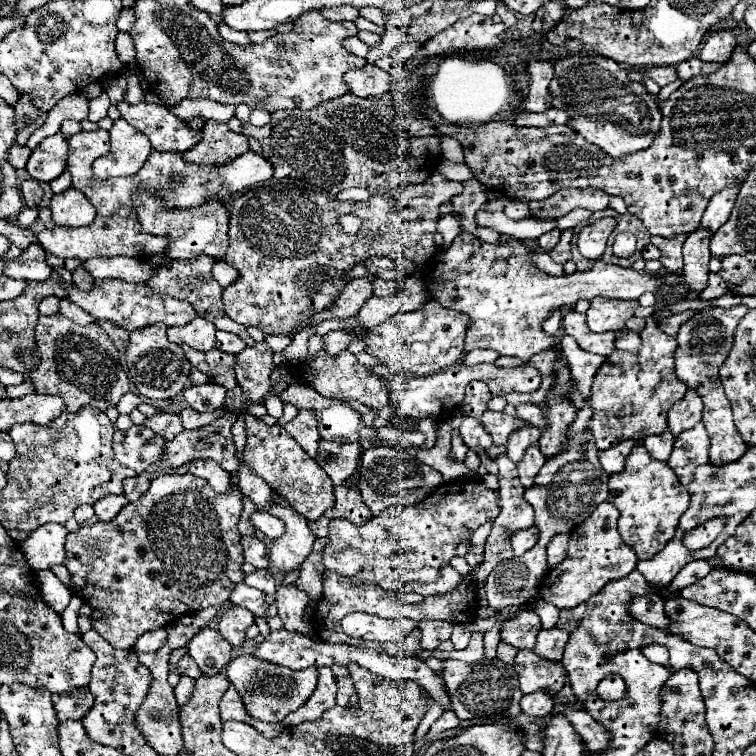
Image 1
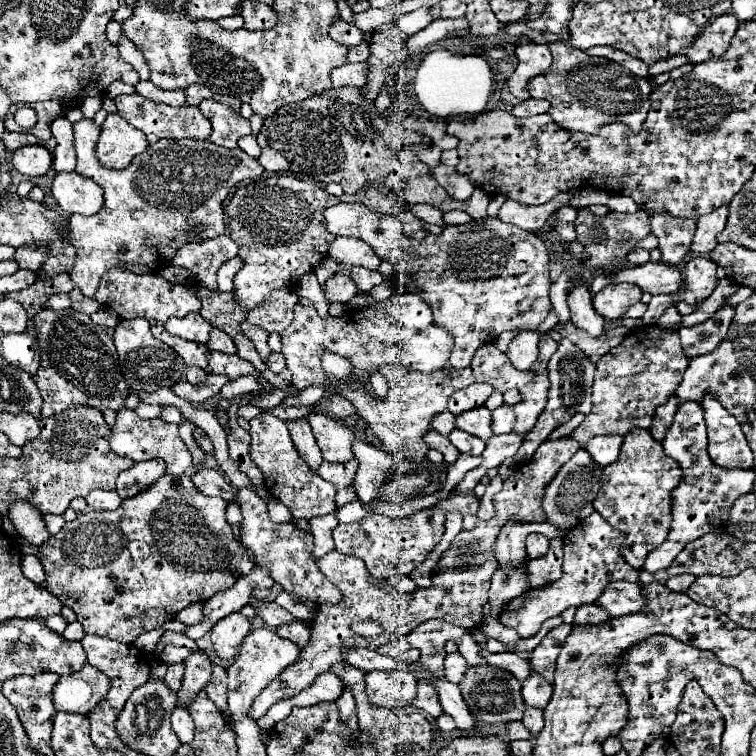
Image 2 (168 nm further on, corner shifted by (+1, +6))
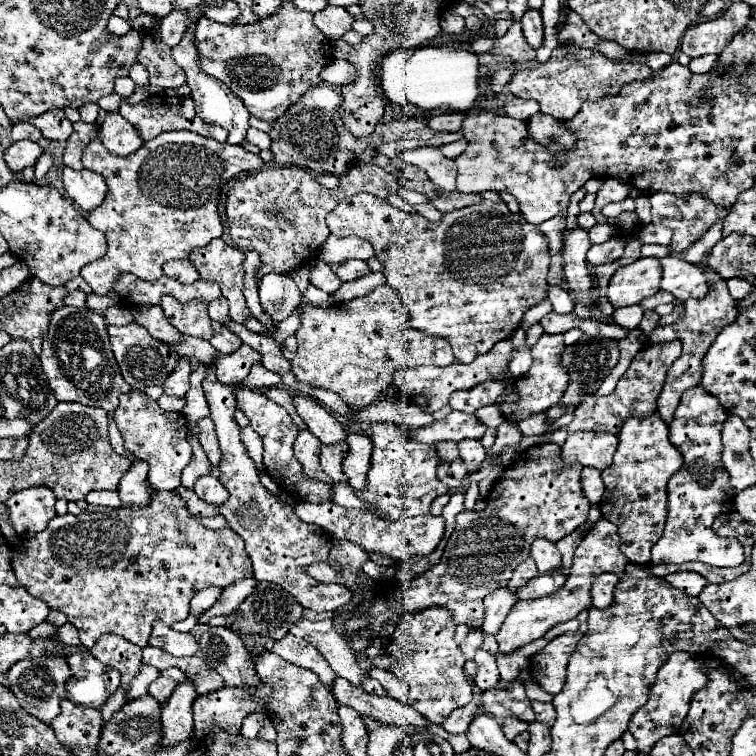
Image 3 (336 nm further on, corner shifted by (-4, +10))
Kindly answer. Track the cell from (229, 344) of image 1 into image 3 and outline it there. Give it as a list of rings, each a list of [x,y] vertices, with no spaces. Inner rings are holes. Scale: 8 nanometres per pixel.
[[[212,322],[214,328],[214,336],[210,338],[210,344],[220,352],[220,354],[232,354],[236,348],[240,348],[240,338],[230,332],[226,326],[222,326],[220,322]]]

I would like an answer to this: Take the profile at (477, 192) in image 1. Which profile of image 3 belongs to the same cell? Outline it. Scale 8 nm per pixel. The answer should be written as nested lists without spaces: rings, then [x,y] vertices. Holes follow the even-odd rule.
[[[424,146],[414,150],[402,150],[398,152],[398,158],[406,164],[414,164],[422,168],[436,186],[440,186],[444,192],[456,190],[456,162],[446,158],[440,148]]]

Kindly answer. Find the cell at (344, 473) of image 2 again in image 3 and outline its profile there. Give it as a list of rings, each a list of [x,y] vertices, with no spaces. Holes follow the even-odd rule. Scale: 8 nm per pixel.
[[[338,442],[332,446],[322,446],[320,448],[320,468],[334,480],[334,482],[346,482],[344,472],[342,472],[342,460],[344,454],[348,452],[346,442]]]

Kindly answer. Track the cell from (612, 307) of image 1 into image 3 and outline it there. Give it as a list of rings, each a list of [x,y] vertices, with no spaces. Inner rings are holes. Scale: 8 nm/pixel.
[[[640,258],[614,272],[608,284],[608,300],[614,308],[638,304],[660,290],[662,264],[658,258]]]

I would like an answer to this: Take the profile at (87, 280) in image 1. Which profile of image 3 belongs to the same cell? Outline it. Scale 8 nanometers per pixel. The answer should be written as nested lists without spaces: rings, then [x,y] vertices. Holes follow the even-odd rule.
[[[184,130],[164,132],[148,142],[142,142],[142,146],[128,156],[110,154],[102,146],[98,136],[90,142],[90,146],[86,146],[82,162],[86,168],[104,176],[108,184],[108,194],[104,202],[88,216],[88,222],[106,234],[108,252],[104,254],[104,258],[84,266],[82,270],[82,278],[92,286],[96,294],[108,294],[116,284],[118,276],[124,272],[130,272],[142,280],[158,280],[162,276],[164,262],[188,258],[194,248],[208,246],[210,240],[220,238],[224,228],[218,216],[218,198],[222,188],[238,174],[256,172],[264,166],[264,162],[256,154],[244,150],[242,146],[222,144],[212,138],[204,138],[196,132]]]

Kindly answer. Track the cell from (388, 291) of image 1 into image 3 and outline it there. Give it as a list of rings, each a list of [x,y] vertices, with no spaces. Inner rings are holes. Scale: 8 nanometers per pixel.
[[[346,260],[342,262],[338,268],[336,268],[336,276],[342,280],[342,282],[352,282],[364,274],[368,274],[368,266],[364,260]]]

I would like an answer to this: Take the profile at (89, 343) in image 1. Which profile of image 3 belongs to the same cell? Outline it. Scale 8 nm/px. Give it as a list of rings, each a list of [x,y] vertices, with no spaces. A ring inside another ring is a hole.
[[[64,306],[52,314],[50,330],[42,344],[40,362],[58,402],[80,402],[84,406],[98,406],[112,414],[118,396],[130,390],[110,350],[104,316],[88,308]]]

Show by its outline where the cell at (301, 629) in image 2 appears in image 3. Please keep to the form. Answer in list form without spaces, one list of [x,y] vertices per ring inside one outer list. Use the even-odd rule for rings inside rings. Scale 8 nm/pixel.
[[[286,634],[286,638],[282,638],[280,642],[274,644],[272,652],[276,652],[278,656],[286,658],[288,662],[292,662],[296,666],[316,672],[320,676],[320,682],[332,692],[336,674],[328,666],[328,662],[322,658],[322,654],[310,642],[304,642],[302,638],[296,638],[294,634]]]

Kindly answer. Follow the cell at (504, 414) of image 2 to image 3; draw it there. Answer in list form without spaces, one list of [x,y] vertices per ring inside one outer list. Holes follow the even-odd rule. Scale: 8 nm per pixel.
[[[536,414],[532,418],[526,418],[524,422],[516,424],[524,436],[536,436],[550,430],[550,422],[546,422],[546,414]]]

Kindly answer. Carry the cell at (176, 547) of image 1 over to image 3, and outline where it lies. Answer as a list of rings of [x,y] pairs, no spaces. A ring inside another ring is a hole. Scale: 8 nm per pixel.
[[[156,492],[150,500],[148,506],[140,508],[140,506],[130,506],[130,508],[108,508],[104,512],[82,512],[78,516],[72,516],[72,514],[66,514],[66,516],[54,516],[46,530],[38,532],[34,538],[26,540],[26,542],[20,542],[16,546],[12,546],[12,570],[18,578],[18,582],[36,598],[40,598],[42,602],[48,604],[48,608],[52,610],[58,610],[62,614],[66,614],[68,622],[74,624],[78,628],[78,634],[80,634],[80,640],[82,640],[82,646],[84,648],[92,648],[96,644],[96,640],[102,636],[102,634],[116,634],[116,636],[122,636],[126,638],[128,642],[144,648],[148,644],[148,638],[150,638],[150,630],[152,630],[152,622],[156,620],[162,620],[166,624],[174,624],[174,622],[182,622],[186,616],[188,616],[188,608],[190,608],[190,600],[196,592],[208,588],[208,586],[216,586],[216,588],[226,588],[230,584],[234,584],[236,580],[242,580],[242,578],[252,578],[252,564],[250,564],[250,558],[244,550],[244,540],[232,532],[232,530],[208,530],[204,528],[202,524],[194,522],[192,520],[192,514],[186,510],[186,504],[182,498],[178,498],[174,492]]]

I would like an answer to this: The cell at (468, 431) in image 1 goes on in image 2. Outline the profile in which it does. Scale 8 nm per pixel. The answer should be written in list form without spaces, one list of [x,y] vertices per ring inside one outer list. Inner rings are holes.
[[[453,430],[449,440],[453,442],[453,446],[459,452],[467,452],[467,454],[481,454],[485,450],[485,442],[481,438],[475,438],[473,434],[465,434],[463,430]]]

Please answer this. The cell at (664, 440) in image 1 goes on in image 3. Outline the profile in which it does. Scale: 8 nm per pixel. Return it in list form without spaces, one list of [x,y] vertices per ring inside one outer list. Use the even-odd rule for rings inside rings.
[[[708,270],[708,278],[710,280],[710,292],[708,292],[708,298],[702,298],[702,300],[686,300],[682,306],[684,306],[684,312],[682,316],[674,322],[674,330],[676,330],[676,336],[678,340],[682,342],[682,354],[680,358],[674,362],[672,368],[668,368],[668,374],[666,374],[666,382],[664,382],[664,388],[660,392],[660,398],[658,398],[658,412],[662,416],[662,420],[666,424],[672,422],[672,414],[680,402],[680,394],[692,386],[698,386],[700,380],[702,380],[702,358],[706,356],[708,348],[712,346],[712,342],[716,340],[716,336],[736,320],[738,316],[738,310],[736,310],[736,300],[728,294],[728,288],[726,288],[726,282],[720,282],[720,278],[716,278],[716,274],[712,274]]]

